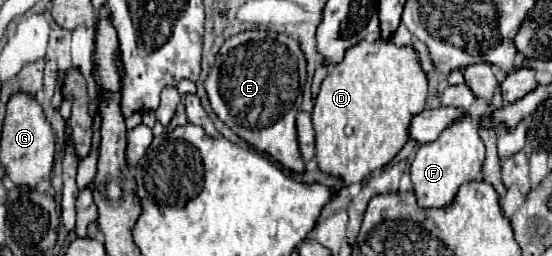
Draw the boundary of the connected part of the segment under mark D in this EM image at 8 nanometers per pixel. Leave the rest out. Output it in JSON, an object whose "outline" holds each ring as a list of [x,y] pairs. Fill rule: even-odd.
{"outline":[[[378,39],[376,43],[358,43],[346,51],[342,63],[332,67],[322,81],[314,103],[312,125],[316,131],[316,163],[326,175],[340,177],[344,185],[362,183],[370,173],[388,165],[410,139],[410,123],[424,109],[428,91],[426,75],[420,67],[418,53],[412,47],[394,47],[392,41]]]}

